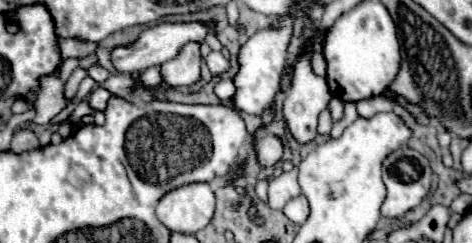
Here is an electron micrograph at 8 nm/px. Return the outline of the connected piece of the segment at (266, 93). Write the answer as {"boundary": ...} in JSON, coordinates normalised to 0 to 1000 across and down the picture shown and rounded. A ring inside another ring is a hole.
{"boundary":[[[604,66],[591,74],[591,115],[570,115],[570,123],[553,123],[540,148],[532,148],[506,206],[502,222],[502,255],[506,255],[506,288],[494,321],[498,346],[498,395],[489,403],[494,436],[511,461],[523,469],[553,469],[574,412],[583,403],[583,387],[591,379],[591,337],[595,337],[595,296],[608,263],[608,181],[621,132],[621,74]]]}

